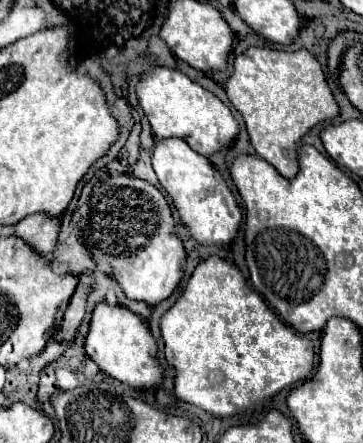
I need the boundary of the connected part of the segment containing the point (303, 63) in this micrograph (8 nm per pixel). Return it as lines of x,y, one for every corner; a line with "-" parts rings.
248,47
234,59
234,71
226,81
226,95
244,117
256,153
288,179
298,173
298,139
318,121
338,115
338,103
334,101
322,67
306,49
278,51
270,47

